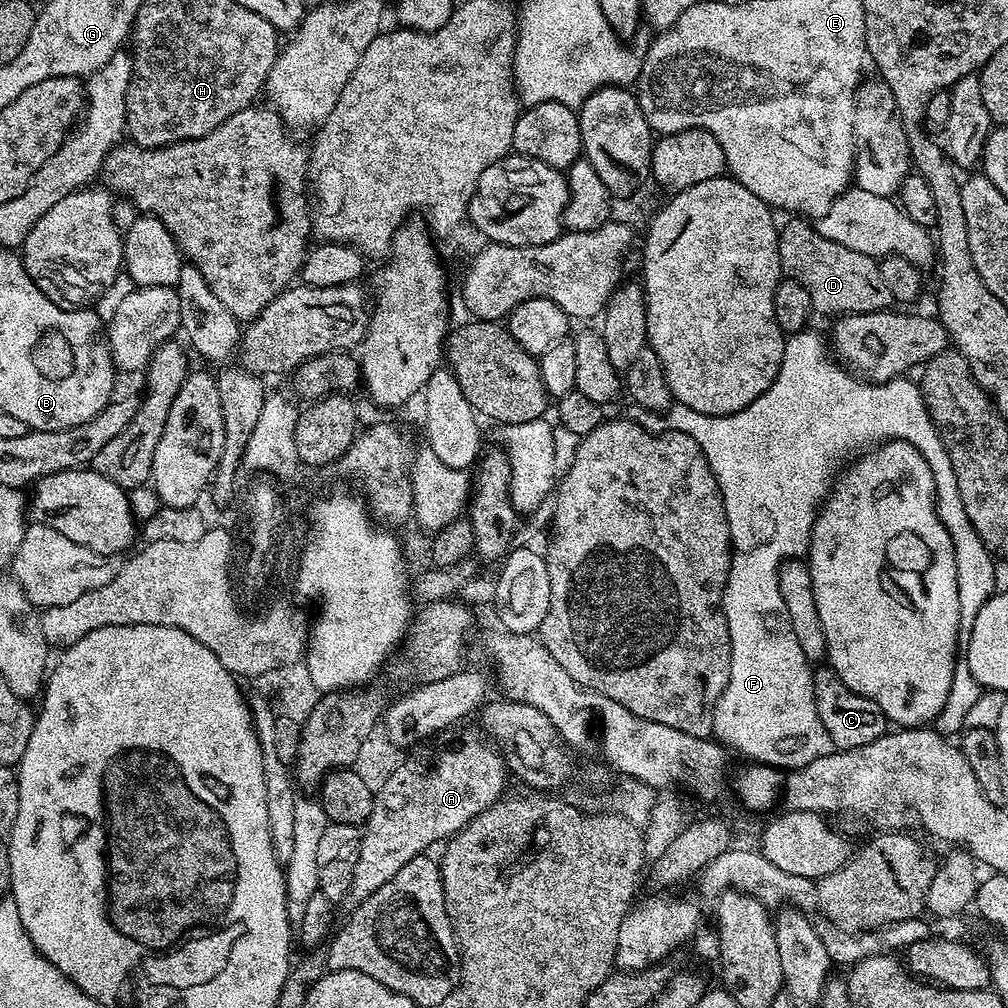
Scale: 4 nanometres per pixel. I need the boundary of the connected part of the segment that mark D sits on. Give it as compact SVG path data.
M788 218L779 225L778 258L780 271L785 277L800 283L810 296L813 313L821 312L824 316L839 318L850 314L866 314L867 312L882 312L893 307L894 301L882 282L879 273L879 263L866 254L858 254L858 250L850 250L850 246L838 246L838 242L830 242L830 238L822 238L822 234L807 219Z

